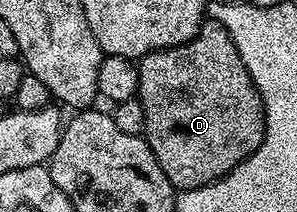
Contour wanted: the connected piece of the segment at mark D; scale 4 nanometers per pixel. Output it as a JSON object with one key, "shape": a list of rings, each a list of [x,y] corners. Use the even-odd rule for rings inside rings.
{"shape":[[[203,20],[198,34],[191,41],[148,53],[137,62],[137,67],[137,99],[144,107],[144,136],[152,155],[156,155],[156,163],[160,163],[175,190],[199,189],[218,181],[241,161],[248,159],[256,147],[260,147],[266,130],[262,100],[248,75],[248,67],[244,67],[240,59],[236,43],[232,43],[232,35],[228,35],[226,28],[218,21]]]}

